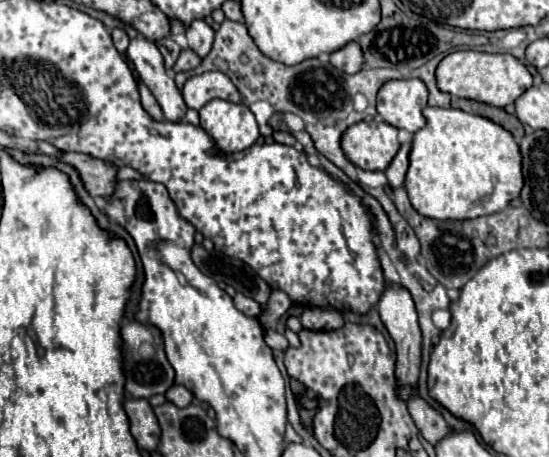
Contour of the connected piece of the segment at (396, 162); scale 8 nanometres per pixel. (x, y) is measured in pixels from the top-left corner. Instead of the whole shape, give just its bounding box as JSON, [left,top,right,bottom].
[384,131,412,187]

